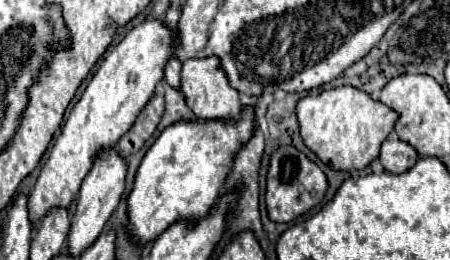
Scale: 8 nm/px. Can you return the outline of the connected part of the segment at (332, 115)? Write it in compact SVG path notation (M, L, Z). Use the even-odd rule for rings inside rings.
M348 85L320 91L318 95L306 95L300 99L296 113L306 147L314 151L322 163L342 171L368 167L380 155L380 145L390 135L398 119L394 109L382 101L374 101L366 91Z

